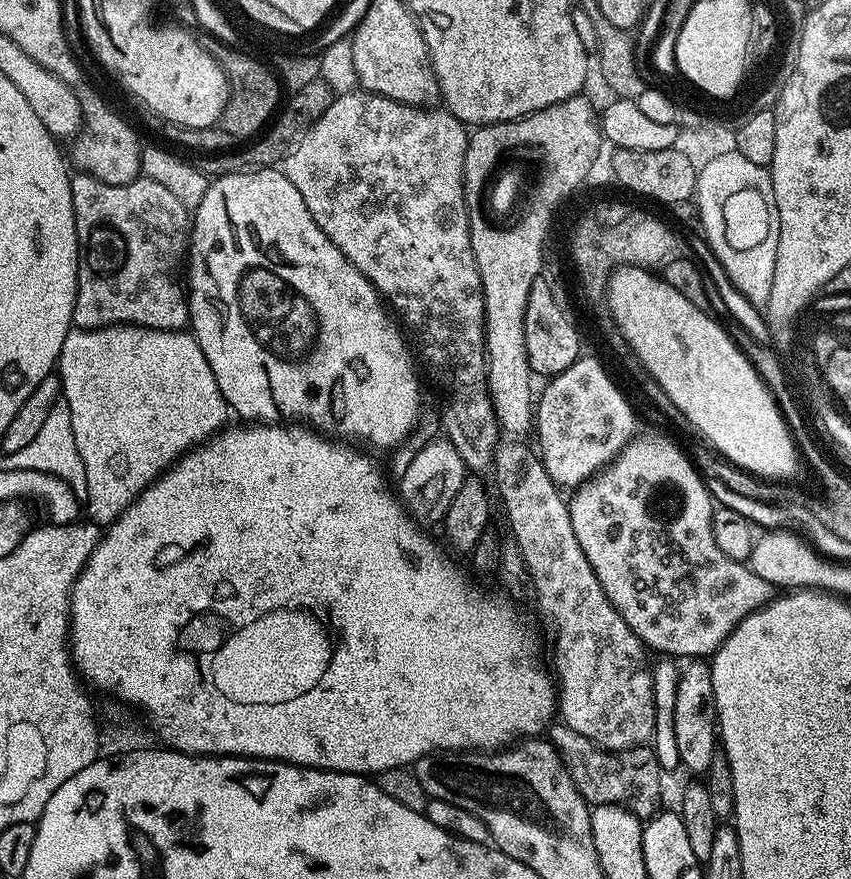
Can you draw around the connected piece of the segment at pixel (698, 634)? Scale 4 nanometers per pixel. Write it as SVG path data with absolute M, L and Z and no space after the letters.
M640 434L629 441L627 447L616 456L611 464L598 472L591 480L581 484L568 500L570 522L574 526L574 534L578 537L578 546L582 546L582 554L586 554L586 562L590 562L598 582L602 582L602 590L606 590L606 596L610 598L610 602L622 614L622 618L626 618L626 624L634 630L634 634L638 634L638 638L645 646L653 653L654 651L660 652L656 654L667 654L672 658L677 658L676 656L711 657L720 649L726 637L749 614L763 607L774 596L774 585L758 578L758 574L754 574L747 563L730 558L722 554L722 550L718 550L718 542L714 542L714 530L712 529L714 501L708 493L705 477L698 471L697 465L693 462L692 464L680 453L679 446L671 444L666 437Z

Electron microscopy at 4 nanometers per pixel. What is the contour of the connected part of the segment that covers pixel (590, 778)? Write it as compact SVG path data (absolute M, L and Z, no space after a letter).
M563 722L549 723L546 739L556 747L560 761L566 766L578 794L582 794L589 805L622 804L641 818L647 817L653 811L652 803L656 804L658 800L662 764L656 761L651 747L641 746L626 748L623 752L609 752L597 748L594 741L587 740Z

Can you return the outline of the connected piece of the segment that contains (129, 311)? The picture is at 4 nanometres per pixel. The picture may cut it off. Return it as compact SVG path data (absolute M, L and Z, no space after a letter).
M76 174L72 176L72 201L74 202L74 218L76 219L76 237L80 247L80 265L76 279L76 301L72 311L72 322L77 329L114 328L122 324L136 324L140 328L157 328L158 330L180 330L189 323L188 294L186 291L186 257L190 247L190 212L182 206L182 202L174 198L166 187L159 182L137 178L129 184L111 184L102 182L94 176Z

